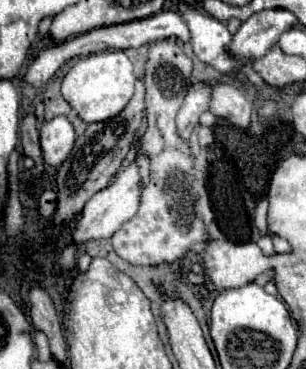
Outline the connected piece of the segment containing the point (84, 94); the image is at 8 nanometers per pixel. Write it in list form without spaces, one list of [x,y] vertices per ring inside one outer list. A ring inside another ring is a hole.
[[[106,50],[80,58],[62,80],[64,100],[78,112],[84,122],[104,122],[118,116],[134,94],[132,62],[122,50]]]

